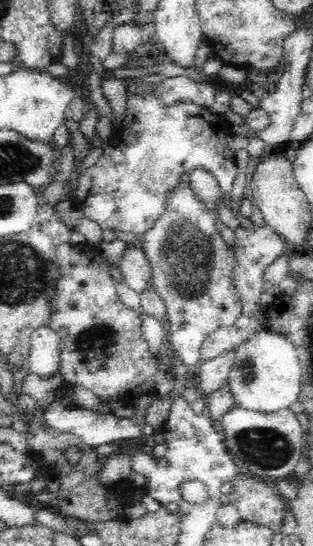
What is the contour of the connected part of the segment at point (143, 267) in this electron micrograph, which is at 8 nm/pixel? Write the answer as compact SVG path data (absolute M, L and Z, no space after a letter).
M140 246L126 248L119 258L119 270L123 281L136 292L142 292L149 286L151 269L145 252Z

